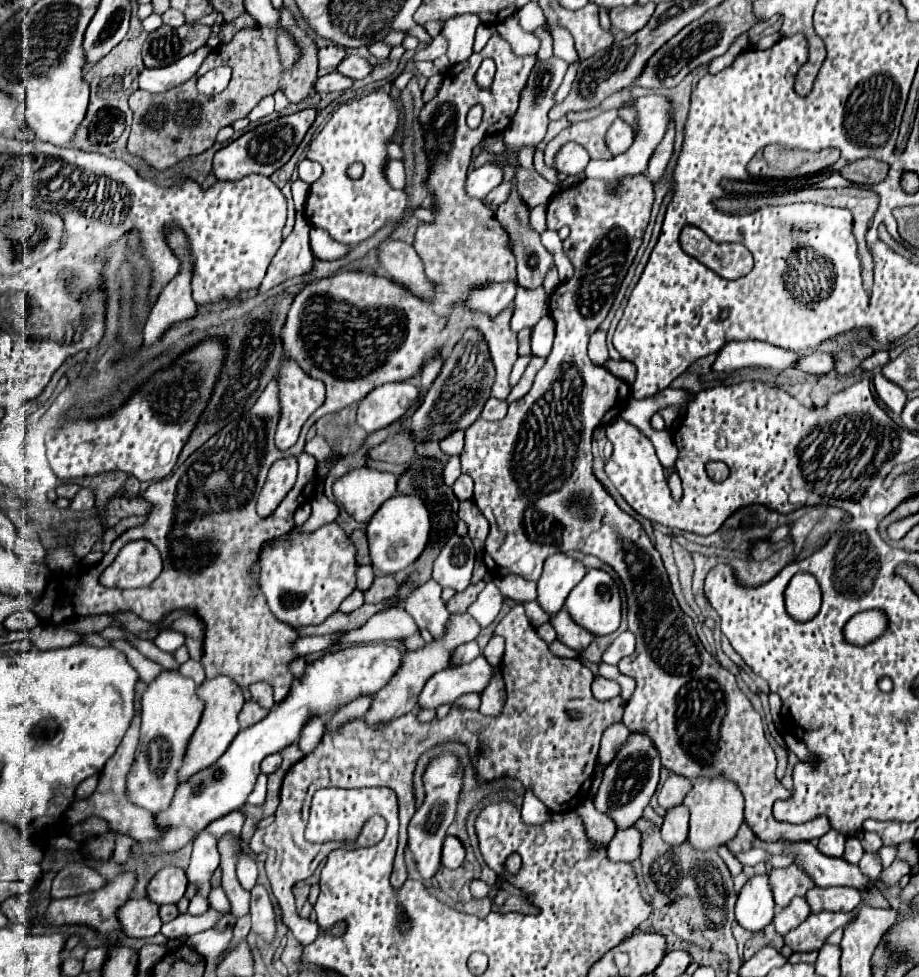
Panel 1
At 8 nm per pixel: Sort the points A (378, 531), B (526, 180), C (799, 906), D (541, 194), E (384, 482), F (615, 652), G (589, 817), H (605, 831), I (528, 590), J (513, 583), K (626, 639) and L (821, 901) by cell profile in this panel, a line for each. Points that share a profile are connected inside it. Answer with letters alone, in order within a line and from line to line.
A
B D
C
E
F K
G H
I J
L

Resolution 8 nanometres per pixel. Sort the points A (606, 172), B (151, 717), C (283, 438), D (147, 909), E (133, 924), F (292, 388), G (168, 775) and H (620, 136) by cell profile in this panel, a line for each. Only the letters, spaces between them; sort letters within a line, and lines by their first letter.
A
B G
C F
D E
H

